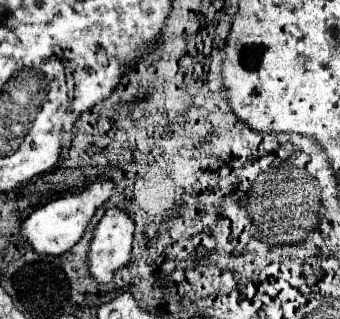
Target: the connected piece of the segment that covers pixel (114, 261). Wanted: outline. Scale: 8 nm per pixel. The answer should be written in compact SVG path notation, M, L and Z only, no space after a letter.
M109 209L97 223L87 253L89 273L97 283L111 283L113 271L129 263L131 241L133 219L119 209Z

